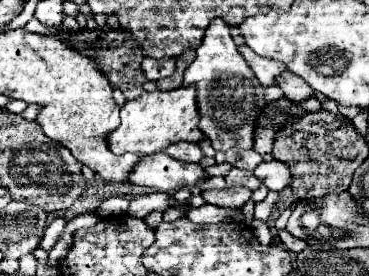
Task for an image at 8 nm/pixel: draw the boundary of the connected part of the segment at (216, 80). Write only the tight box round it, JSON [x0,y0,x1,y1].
[184,19,264,151]

